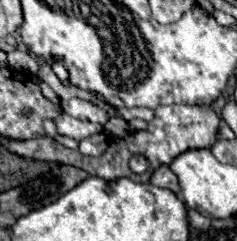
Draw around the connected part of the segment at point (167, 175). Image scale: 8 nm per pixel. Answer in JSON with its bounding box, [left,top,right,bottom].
[150,165,180,195]

